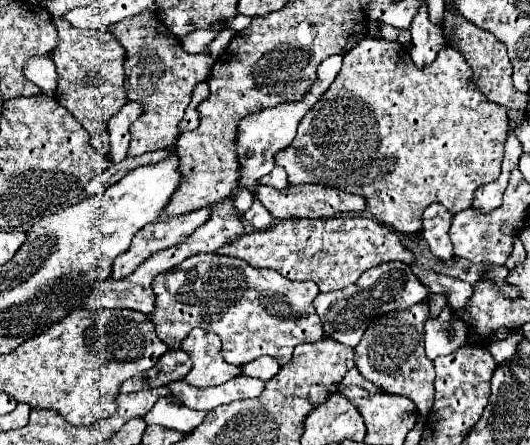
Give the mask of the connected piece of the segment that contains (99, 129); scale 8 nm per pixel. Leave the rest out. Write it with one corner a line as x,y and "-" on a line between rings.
54,18
54,26
58,30
58,46
52,50
52,60
58,72
58,90
56,102
70,110
70,114
84,126
90,136
90,144
94,150
100,150
104,158
110,156
110,136
108,136
108,120
128,102
124,90
124,48
122,44
106,30
80,30
70,26
62,18

